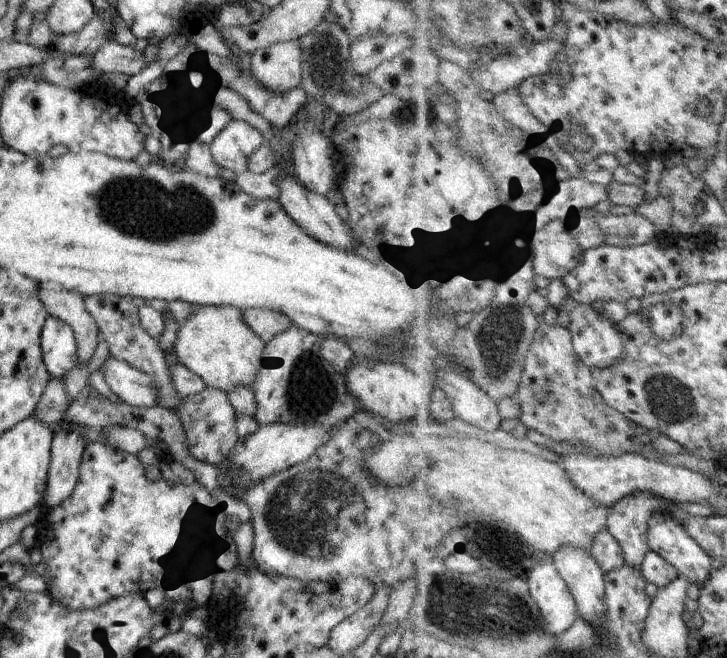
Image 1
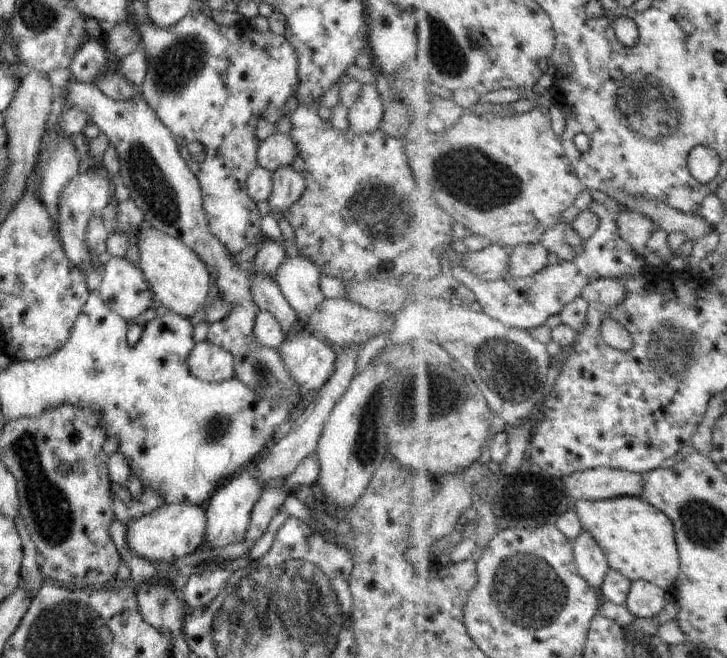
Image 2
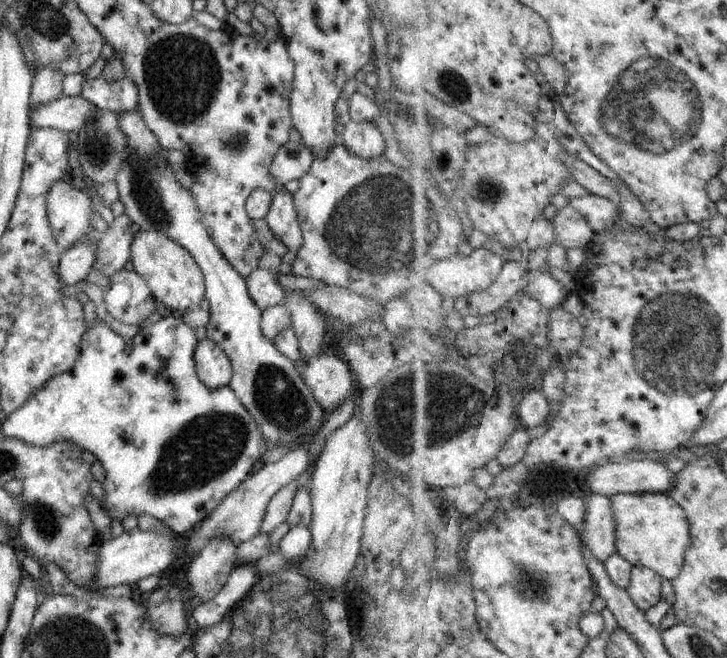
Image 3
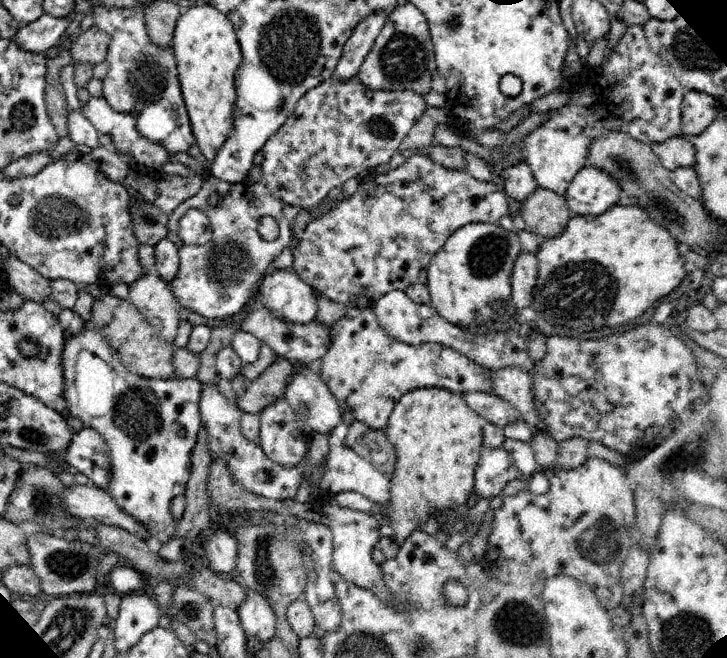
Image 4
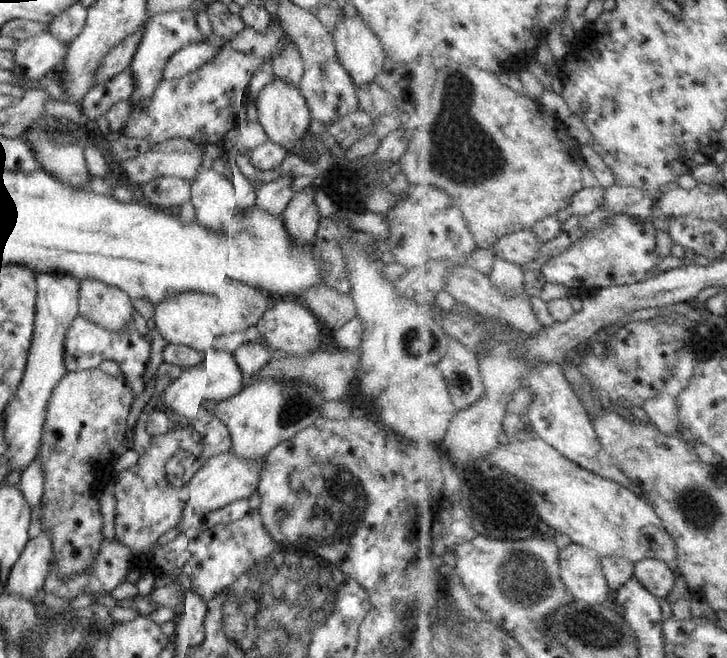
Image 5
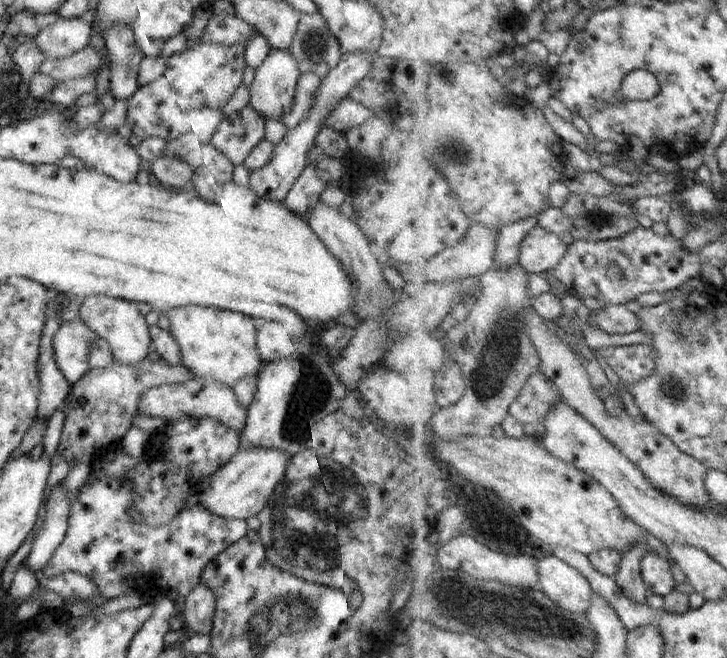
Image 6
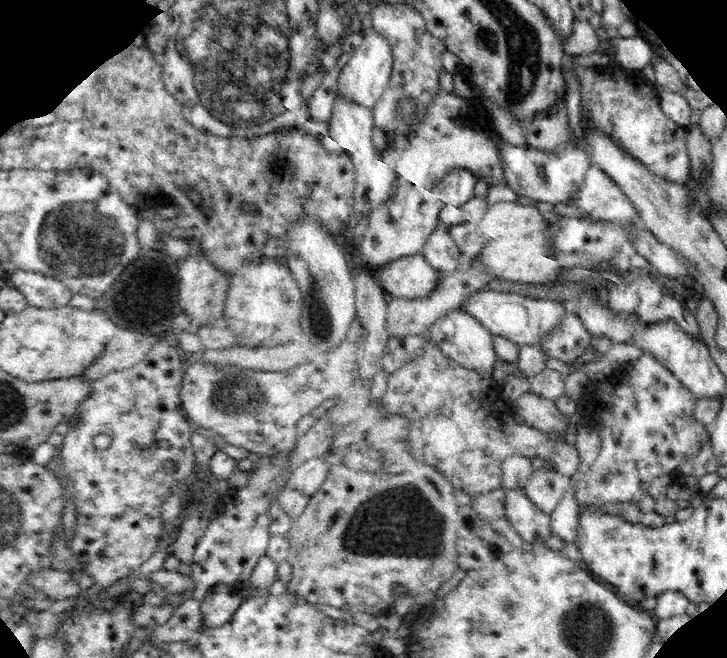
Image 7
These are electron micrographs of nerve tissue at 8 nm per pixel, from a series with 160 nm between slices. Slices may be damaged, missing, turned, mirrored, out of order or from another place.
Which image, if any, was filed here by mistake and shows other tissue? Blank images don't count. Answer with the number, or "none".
4

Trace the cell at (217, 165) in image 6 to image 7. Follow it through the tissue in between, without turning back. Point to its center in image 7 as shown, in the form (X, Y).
(523, 320)

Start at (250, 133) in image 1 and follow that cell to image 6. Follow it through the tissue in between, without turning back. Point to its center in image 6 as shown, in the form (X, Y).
(236, 134)

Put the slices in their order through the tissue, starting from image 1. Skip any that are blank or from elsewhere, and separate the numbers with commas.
1, 6, 5, 7, 2, 3

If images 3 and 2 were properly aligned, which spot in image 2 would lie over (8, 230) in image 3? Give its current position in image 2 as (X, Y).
(10, 221)

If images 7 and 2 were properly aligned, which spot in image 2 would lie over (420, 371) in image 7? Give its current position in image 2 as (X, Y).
(351, 269)

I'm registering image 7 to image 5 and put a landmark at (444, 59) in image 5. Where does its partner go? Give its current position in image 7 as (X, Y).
(478, 583)

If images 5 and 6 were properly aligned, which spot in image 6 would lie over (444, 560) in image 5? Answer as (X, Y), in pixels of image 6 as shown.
(440, 562)

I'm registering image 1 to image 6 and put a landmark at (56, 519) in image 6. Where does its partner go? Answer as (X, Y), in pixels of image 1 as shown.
(53, 510)

